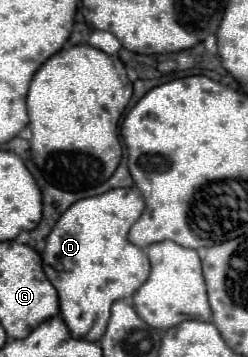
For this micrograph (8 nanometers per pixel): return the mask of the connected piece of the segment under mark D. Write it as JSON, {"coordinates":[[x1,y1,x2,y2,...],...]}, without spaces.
{"coordinates":[[114,188,100,196,74,202,52,228,46,240,46,248,42,252,42,260,46,266,46,276,60,296,60,316,74,336,84,338,92,330,100,310,111,308,114,300,124,300,132,296,146,282,150,274,150,258,148,258,150,246,138,248,128,242,128,230,140,218,142,210,144,200,140,192,136,192,134,188]]}

